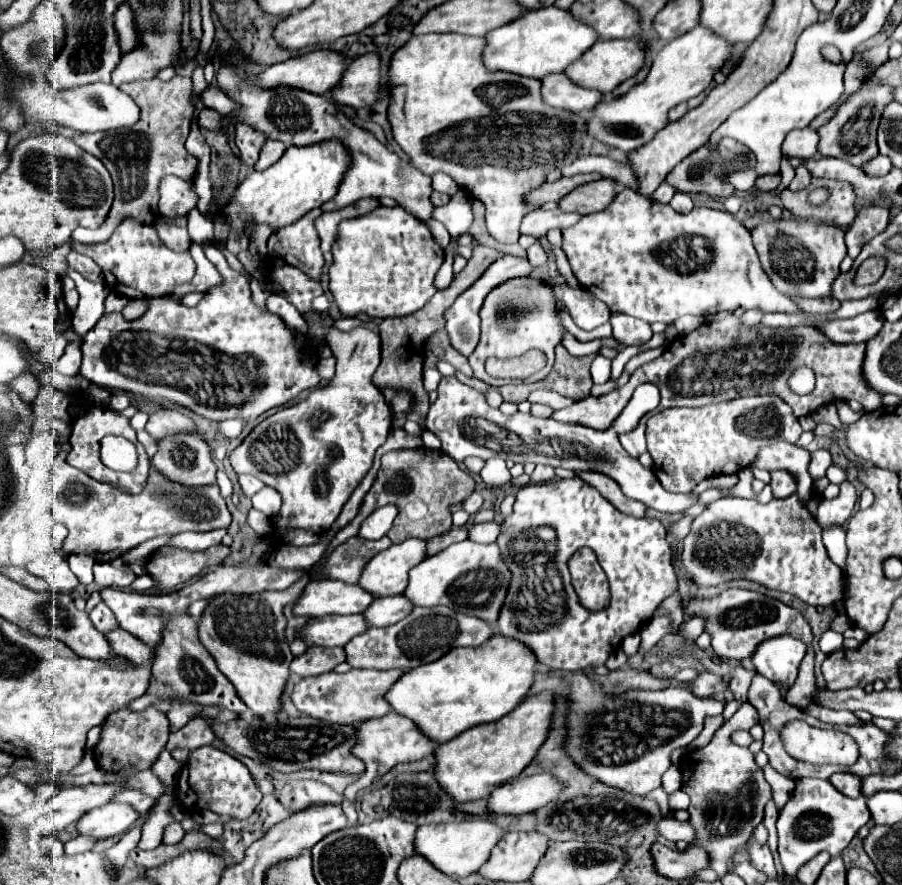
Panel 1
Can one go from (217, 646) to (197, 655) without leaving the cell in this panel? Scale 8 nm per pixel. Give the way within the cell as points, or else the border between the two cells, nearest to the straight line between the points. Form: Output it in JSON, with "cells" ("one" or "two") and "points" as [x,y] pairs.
{"cells":"two","points":[[197,620],[196,635],[199,637],[199,642],[203,644],[207,652],[215,659],[219,670],[233,684],[239,698],[248,706],[249,712]]}

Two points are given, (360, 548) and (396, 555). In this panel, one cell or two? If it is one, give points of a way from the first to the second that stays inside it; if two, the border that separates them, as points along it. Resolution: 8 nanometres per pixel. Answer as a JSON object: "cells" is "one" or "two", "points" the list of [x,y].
{"cells":"two","points":[[356,584],[363,566],[375,554],[388,550],[393,545]]}

